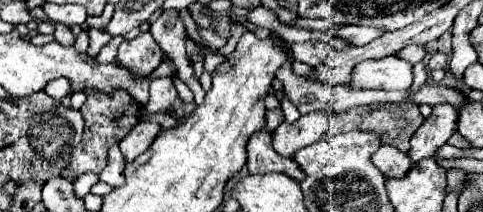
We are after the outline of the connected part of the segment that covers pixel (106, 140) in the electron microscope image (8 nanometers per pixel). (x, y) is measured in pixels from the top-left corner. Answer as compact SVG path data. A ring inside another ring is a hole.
M116 91L114 95L104 93L92 93L86 97L84 105L80 107L80 113L84 117L84 135L78 145L72 149L72 157L64 171L60 173L68 181L76 181L84 173L100 173L108 163L108 149L122 141L132 127L140 121L140 103L128 95L126 91Z

